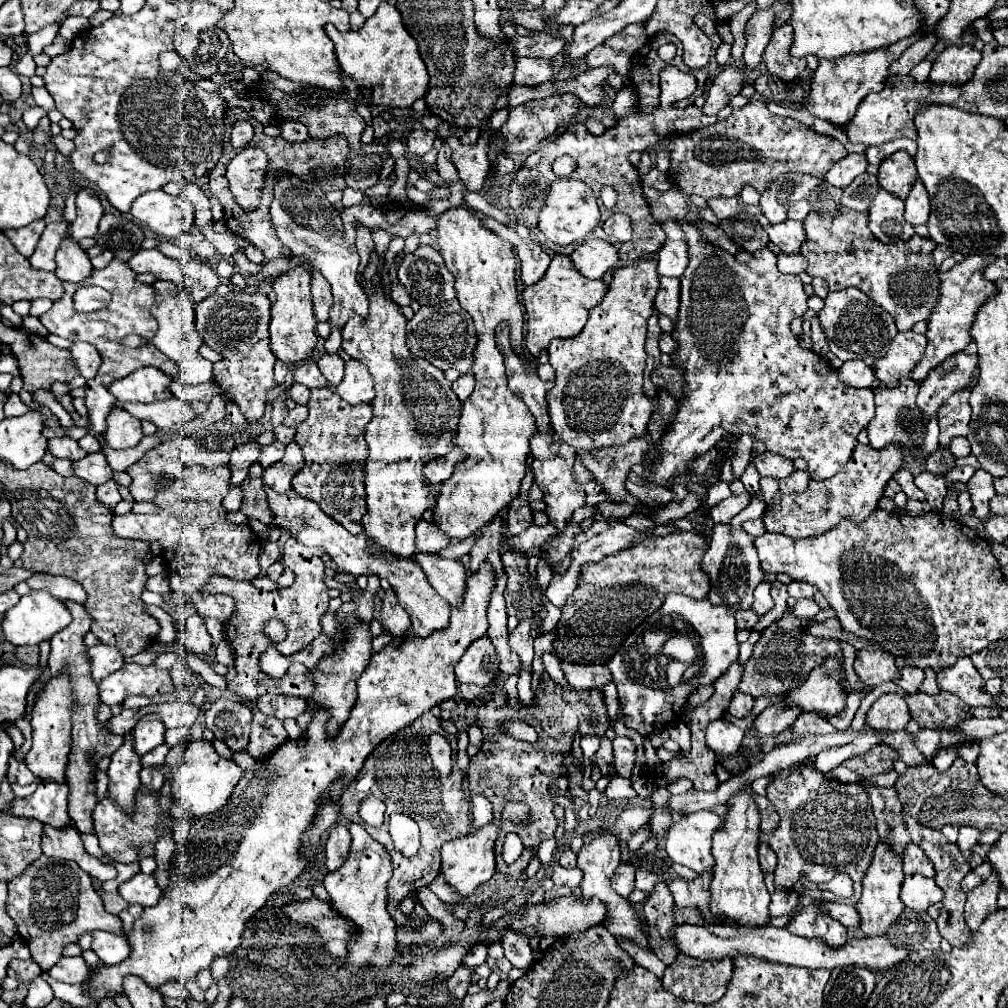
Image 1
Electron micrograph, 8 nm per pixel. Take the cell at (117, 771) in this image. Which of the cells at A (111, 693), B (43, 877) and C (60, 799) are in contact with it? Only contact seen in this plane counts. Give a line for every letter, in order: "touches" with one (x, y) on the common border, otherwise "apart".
A: apart
B: apart
C: apart

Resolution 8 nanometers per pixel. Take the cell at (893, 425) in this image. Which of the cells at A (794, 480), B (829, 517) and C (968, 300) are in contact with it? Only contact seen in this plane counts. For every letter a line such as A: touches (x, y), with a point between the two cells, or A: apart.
A: apart
B: touches (887, 445)
C: touches (914, 379)

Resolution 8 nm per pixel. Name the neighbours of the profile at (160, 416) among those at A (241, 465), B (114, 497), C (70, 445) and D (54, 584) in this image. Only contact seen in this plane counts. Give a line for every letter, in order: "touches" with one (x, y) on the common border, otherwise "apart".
A: apart
B: apart
C: apart
D: apart

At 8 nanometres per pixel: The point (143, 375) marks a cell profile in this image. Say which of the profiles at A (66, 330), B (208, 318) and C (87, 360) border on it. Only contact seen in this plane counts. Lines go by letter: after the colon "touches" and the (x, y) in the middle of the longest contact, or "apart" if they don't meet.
A: touches (133, 371)
B: apart
C: apart

